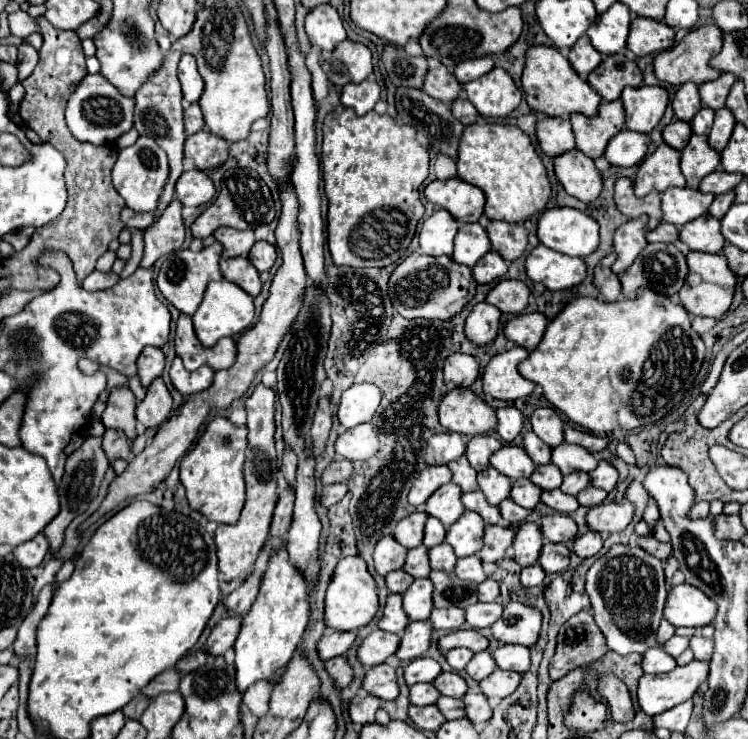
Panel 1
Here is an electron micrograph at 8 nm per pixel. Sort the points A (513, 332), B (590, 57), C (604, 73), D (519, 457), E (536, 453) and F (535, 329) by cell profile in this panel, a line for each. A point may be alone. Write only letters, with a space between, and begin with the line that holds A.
A F
B
C
D
E

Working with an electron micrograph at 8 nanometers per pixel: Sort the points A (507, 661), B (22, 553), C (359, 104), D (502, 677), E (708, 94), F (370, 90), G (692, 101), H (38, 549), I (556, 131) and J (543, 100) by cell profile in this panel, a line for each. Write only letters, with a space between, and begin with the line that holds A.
A
B H
C F
D
E
G
I
J

